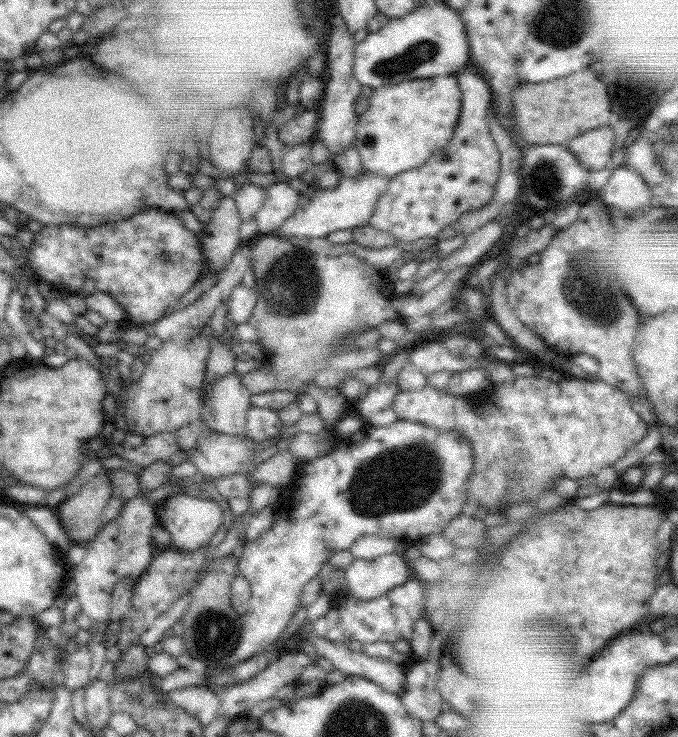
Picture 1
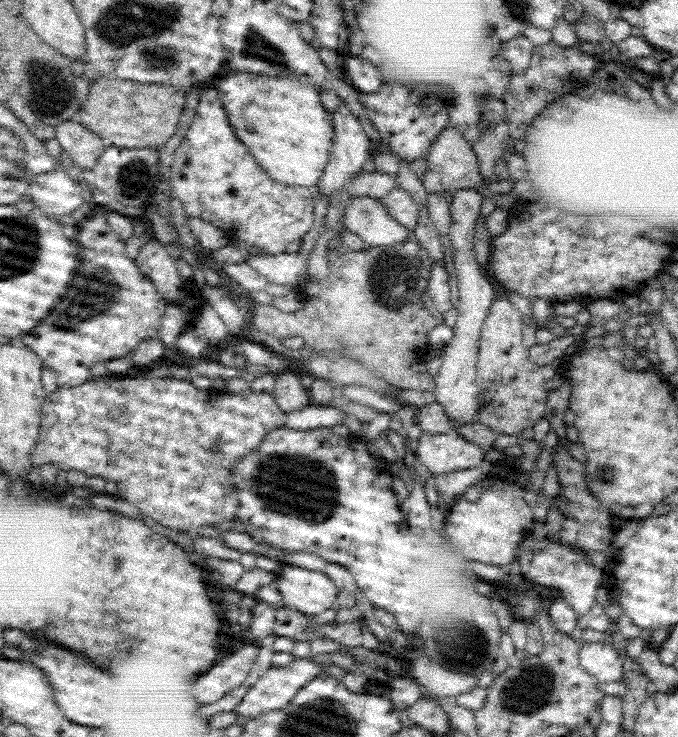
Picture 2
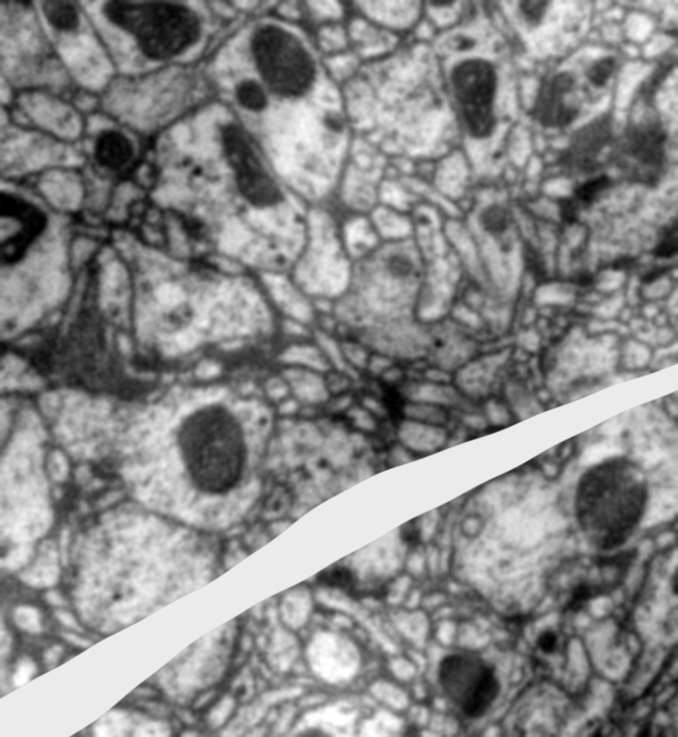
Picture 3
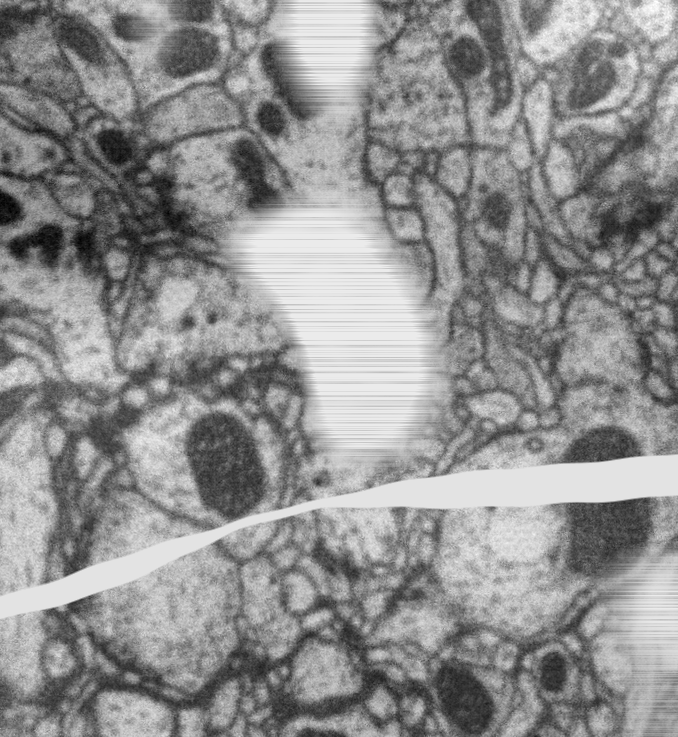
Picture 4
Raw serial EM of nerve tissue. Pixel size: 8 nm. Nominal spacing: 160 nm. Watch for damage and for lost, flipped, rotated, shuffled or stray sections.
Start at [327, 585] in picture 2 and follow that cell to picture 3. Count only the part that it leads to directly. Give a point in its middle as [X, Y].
[334, 660]

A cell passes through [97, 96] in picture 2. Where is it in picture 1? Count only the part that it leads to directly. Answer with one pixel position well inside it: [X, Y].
[553, 113]

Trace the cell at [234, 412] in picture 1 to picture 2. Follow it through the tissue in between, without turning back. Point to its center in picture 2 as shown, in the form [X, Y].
[456, 383]

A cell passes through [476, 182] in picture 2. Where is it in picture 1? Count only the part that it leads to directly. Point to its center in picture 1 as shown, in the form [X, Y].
[232, 138]

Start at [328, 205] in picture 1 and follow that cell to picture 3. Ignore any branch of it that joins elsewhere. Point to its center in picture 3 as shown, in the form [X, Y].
[392, 226]

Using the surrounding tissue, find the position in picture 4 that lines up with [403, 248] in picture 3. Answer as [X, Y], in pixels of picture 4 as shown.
[406, 245]

